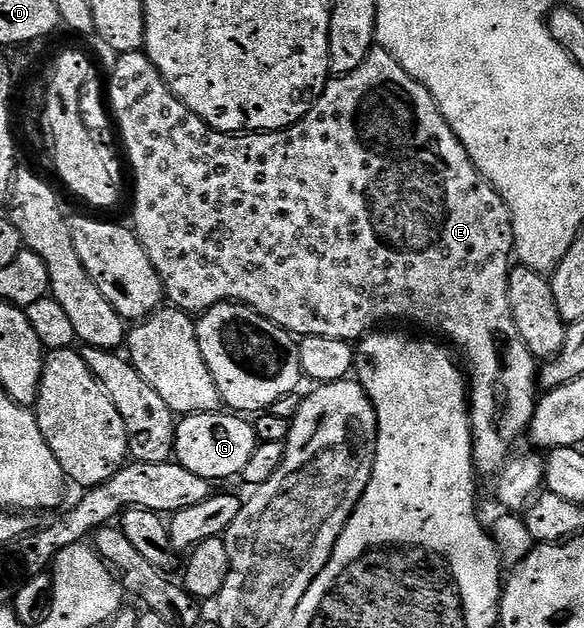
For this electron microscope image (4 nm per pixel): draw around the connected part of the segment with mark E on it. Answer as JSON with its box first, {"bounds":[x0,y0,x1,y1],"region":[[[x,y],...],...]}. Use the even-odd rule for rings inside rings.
{"bounds":[109,49,545,513],"region":[[[374,49],[370,51],[369,56],[363,61],[363,65],[359,65],[359,69],[355,69],[346,75],[339,75],[330,78],[325,85],[325,92],[313,102],[313,107],[305,114],[297,123],[293,123],[289,127],[283,128],[281,131],[262,131],[260,133],[230,133],[220,131],[211,125],[207,125],[207,121],[203,121],[203,117],[199,117],[195,113],[191,113],[191,109],[187,109],[187,105],[183,105],[183,101],[179,101],[179,97],[175,97],[175,93],[171,93],[171,89],[163,81],[163,77],[159,73],[159,69],[155,69],[155,65],[145,54],[144,50],[132,51],[131,53],[123,53],[114,58],[113,72],[109,75],[109,103],[113,106],[113,115],[117,118],[117,127],[121,130],[121,139],[125,142],[125,151],[129,154],[129,163],[127,159],[127,167],[133,170],[133,223],[131,222],[131,230],[137,235],[137,240],[143,245],[143,249],[147,249],[147,257],[151,257],[151,265],[155,265],[155,269],[161,278],[161,284],[165,286],[165,299],[178,311],[187,311],[190,313],[200,313],[211,309],[220,303],[247,303],[255,308],[260,315],[267,317],[271,321],[275,321],[275,325],[279,325],[283,330],[289,332],[294,337],[304,337],[314,335],[315,337],[335,337],[336,339],[348,339],[350,341],[360,341],[370,334],[380,323],[385,323],[388,319],[402,319],[405,323],[414,323],[417,327],[422,327],[425,331],[434,331],[442,340],[450,339],[455,346],[461,350],[463,358],[469,362],[469,371],[467,367],[467,402],[469,405],[469,428],[473,434],[473,466],[482,476],[497,475],[497,499],[502,503],[504,510],[509,513],[517,513],[522,510],[542,490],[545,481],[545,461],[540,454],[537,455],[517,455],[514,459],[509,459],[505,463],[505,458],[509,455],[509,450],[513,447],[513,442],[517,438],[524,436],[529,430],[529,422],[533,416],[533,411],[537,407],[539,395],[539,363],[534,359],[533,355],[527,349],[527,345],[519,337],[519,329],[515,329],[515,321],[511,317],[511,301],[507,301],[507,281],[509,280],[509,272],[511,270],[511,260],[514,258],[513,249],[513,222],[511,221],[511,213],[507,209],[507,205],[503,201],[503,197],[499,197],[499,193],[487,182],[479,173],[479,169],[475,169],[475,165],[471,161],[471,157],[467,153],[467,149],[463,149],[463,145],[459,141],[459,137],[455,137],[455,133],[451,129],[451,125],[447,125],[447,121],[443,117],[443,113],[439,109],[439,105],[435,105],[435,101],[431,97],[431,93],[427,93],[427,89],[423,89],[423,85],[419,85],[419,81],[415,81],[415,77],[411,77],[411,73],[407,73],[407,69],[403,69],[403,65],[399,65],[399,61],[395,61],[395,57],[391,57],[391,53]]]}

